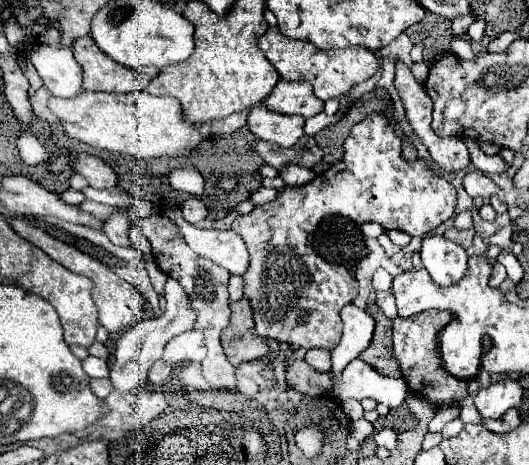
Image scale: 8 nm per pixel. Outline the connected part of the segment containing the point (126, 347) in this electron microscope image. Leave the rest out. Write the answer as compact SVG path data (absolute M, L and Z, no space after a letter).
M168 278L168 282L165 284L164 296L167 303L167 308L164 312L164 316L160 316L156 322L151 322L151 319L142 319L140 324L128 328L118 344L116 344L116 362L110 370L110 376L112 376L112 384L116 390L122 390L122 392L130 392L134 388L142 388L148 380L148 370L150 366L162 358L162 352L166 348L166 344L176 336L176 334L182 334L186 330L190 330L196 322L196 312L194 308L190 306L190 300L188 300L188 294L182 290L182 286L174 280L174 278Z

